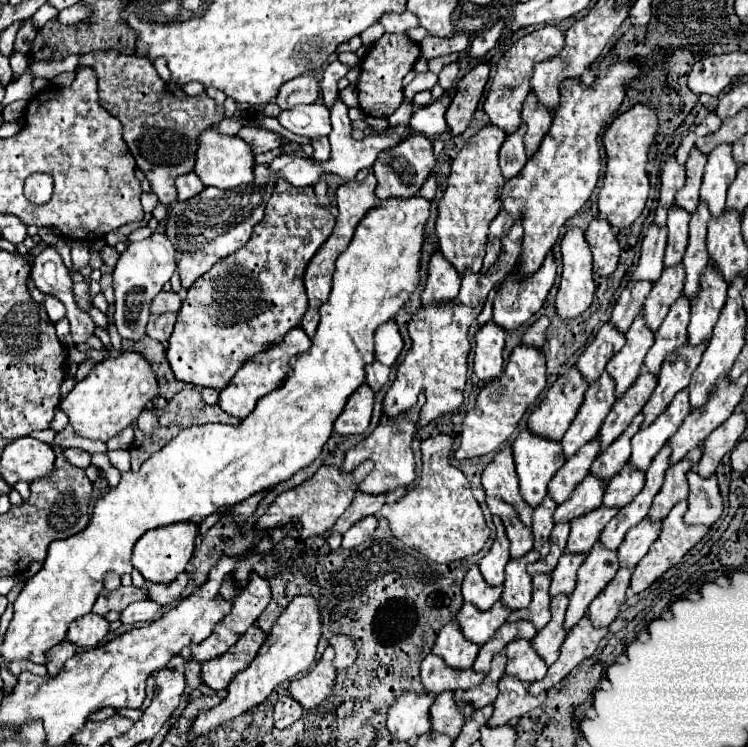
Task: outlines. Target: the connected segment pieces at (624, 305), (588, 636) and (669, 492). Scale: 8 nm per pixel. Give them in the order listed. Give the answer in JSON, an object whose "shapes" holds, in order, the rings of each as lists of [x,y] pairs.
{"shapes":[[[[630,281],[630,283],[626,285],[626,289],[622,291],[620,299],[618,299],[616,305],[614,305],[612,319],[610,319],[610,323],[612,323],[622,335],[630,329],[632,321],[642,313],[642,307],[644,307],[644,301],[646,301],[650,289],[652,289],[652,285],[646,283],[646,281],[642,281],[642,283]]],[[[584,617],[564,639],[560,647],[560,655],[554,665],[548,667],[548,679],[556,685],[560,683],[580,661],[590,657],[608,629],[596,629],[588,617]]],[[[696,447],[682,461],[678,461],[674,467],[670,467],[666,471],[664,485],[662,485],[660,493],[654,497],[652,507],[650,507],[648,515],[646,515],[646,519],[658,519],[658,521],[662,521],[676,503],[680,503],[682,499],[688,497],[686,473],[700,461],[700,457],[702,457],[702,449]]]]}

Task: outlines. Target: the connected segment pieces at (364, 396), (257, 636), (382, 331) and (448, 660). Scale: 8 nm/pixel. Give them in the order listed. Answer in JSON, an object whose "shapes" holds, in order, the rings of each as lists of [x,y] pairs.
{"shapes":[[[[360,385],[348,399],[342,415],[334,423],[334,431],[340,435],[360,435],[366,431],[372,415],[374,391],[370,387]]],[[[252,625],[238,639],[238,643],[234,647],[230,647],[222,657],[206,661],[202,665],[202,681],[208,687],[216,689],[216,691],[226,689],[228,683],[230,683],[230,679],[238,671],[242,671],[244,667],[248,667],[254,661],[254,657],[258,655],[264,639],[266,639],[266,633],[260,627]]],[[[394,321],[384,323],[382,327],[378,327],[374,341],[376,341],[376,361],[392,367],[400,351],[404,349],[404,339],[400,335],[398,325]]],[[[450,621],[438,633],[438,639],[432,647],[432,655],[438,655],[440,659],[444,659],[446,665],[454,669],[470,669],[478,655],[478,649],[478,645],[464,639],[456,621]]]]}

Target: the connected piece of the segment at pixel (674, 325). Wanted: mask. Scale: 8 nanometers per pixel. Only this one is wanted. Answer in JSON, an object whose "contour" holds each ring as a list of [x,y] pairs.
{"contour":[[[680,297],[670,307],[670,313],[666,315],[664,323],[660,325],[658,335],[654,335],[654,345],[650,347],[650,351],[644,359],[644,369],[648,373],[658,375],[666,355],[670,355],[670,351],[674,351],[686,343],[688,317],[690,317],[690,303],[686,297]]]}

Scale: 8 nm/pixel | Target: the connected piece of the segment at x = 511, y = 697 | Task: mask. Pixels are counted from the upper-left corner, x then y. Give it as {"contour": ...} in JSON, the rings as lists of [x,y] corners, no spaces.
{"contour":[[[506,675],[500,679],[498,689],[500,689],[500,693],[494,701],[494,713],[488,721],[490,727],[500,727],[506,723],[514,725],[524,713],[536,709],[546,699],[546,693],[540,693],[538,697],[528,695],[526,687],[518,679],[506,677]]]}

